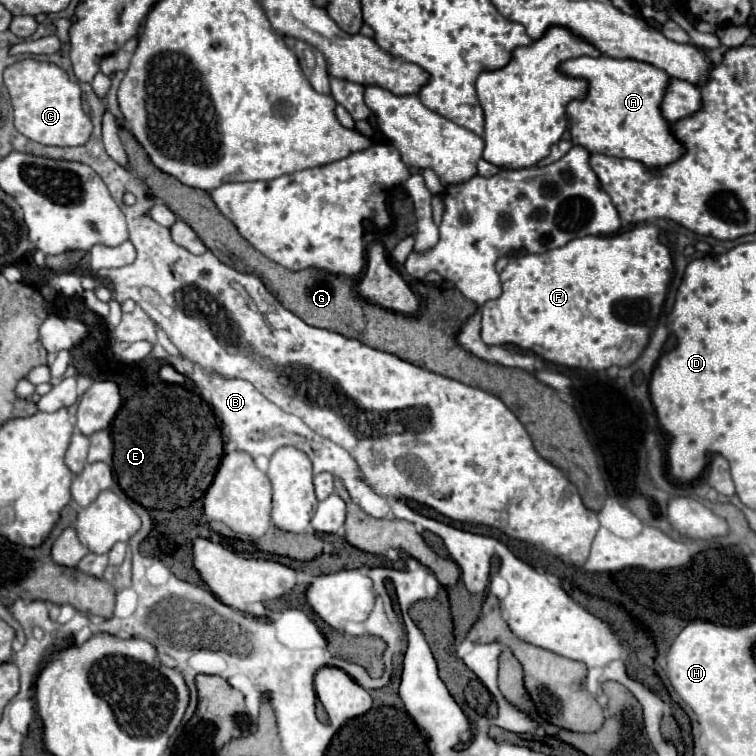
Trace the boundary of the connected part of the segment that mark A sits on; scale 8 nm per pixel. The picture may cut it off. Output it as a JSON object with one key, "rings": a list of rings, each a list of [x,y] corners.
{"rings":[[[577,57],[559,67],[565,75],[589,81],[589,93],[583,101],[567,105],[571,143],[585,147],[589,153],[625,157],[643,163],[647,169],[663,169],[675,163],[683,153],[681,141],[673,135],[669,121],[661,113],[669,75],[649,63],[613,57]]]}

